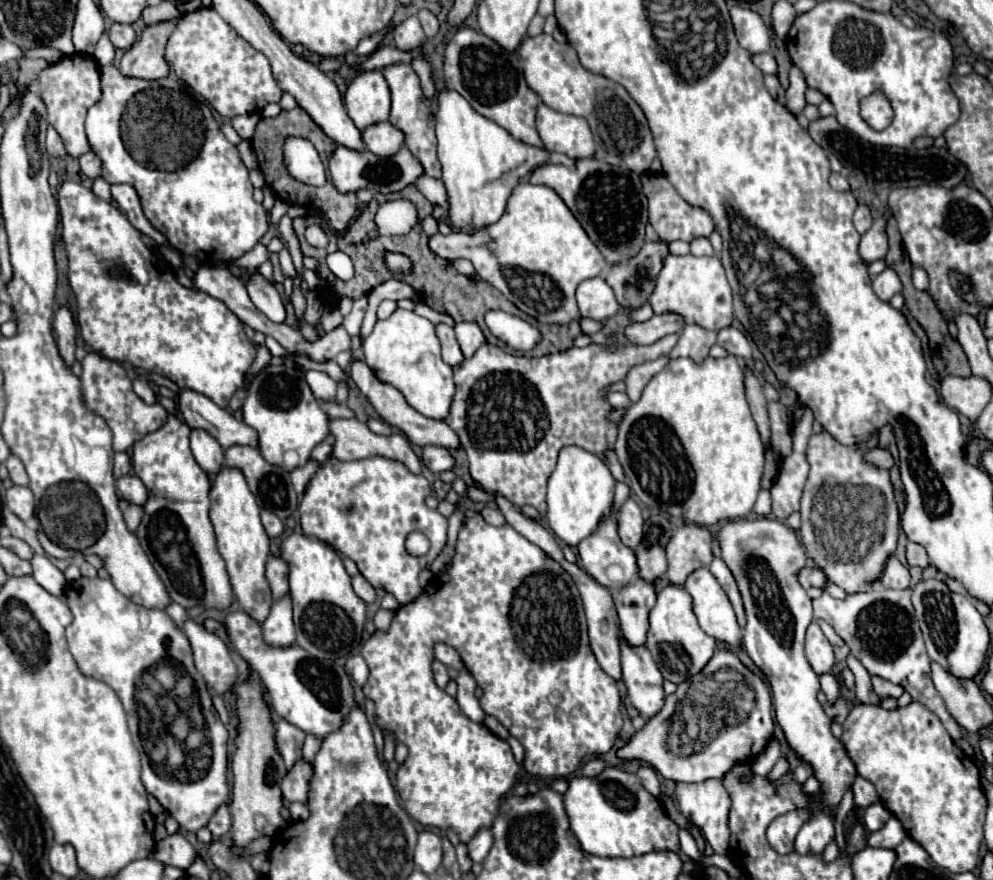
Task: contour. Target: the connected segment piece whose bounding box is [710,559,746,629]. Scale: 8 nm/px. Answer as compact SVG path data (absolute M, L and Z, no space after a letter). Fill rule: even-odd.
M714 559L710 563L710 571L712 575L718 579L718 583L722 585L722 589L726 591L734 611L736 611L736 617L738 617L738 625L744 629L746 627L746 613L744 613L744 605L742 605L742 597L740 597L740 591L738 591L738 585L736 585L736 579L732 575L732 571L728 569L728 565L722 561L722 559Z

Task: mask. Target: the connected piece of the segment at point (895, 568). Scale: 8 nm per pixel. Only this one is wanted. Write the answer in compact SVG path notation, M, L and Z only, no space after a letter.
M888 555L884 563L884 573L874 585L884 585L890 589L908 589L910 587L910 571L896 559L896 555Z

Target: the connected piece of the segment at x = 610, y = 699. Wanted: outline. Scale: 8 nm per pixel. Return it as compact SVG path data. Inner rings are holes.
M480 515L470 517L468 521L464 521L464 525L460 527L458 533L458 541L456 541L456 555L450 561L450 567L438 575L434 575L434 579L426 585L426 589L422 591L422 595L418 599L414 599L412 603L404 605L402 609L398 609L398 613L394 615L388 631L374 631L370 635L370 639L362 645L362 657L366 659L368 667L370 667L370 677L364 685L364 695L370 697L376 703L376 715L374 715L374 723L384 731L390 733L394 737L396 743L404 743L408 747L408 757L404 761L404 765L398 769L398 793L404 801L404 809L408 811L408 815L418 821L424 827L438 827L440 831L448 831L454 827L454 833L458 835L458 839L462 843L468 843L472 839L472 835L478 829L490 827L494 817L498 815L502 797L508 795L516 783L516 775L518 775L518 763L510 751L508 743L502 743L500 737L494 737L494 733L482 725L482 723L474 723L470 721L458 707L458 703L454 701L454 697L450 697L448 693L444 693L442 689L438 689L438 685L434 683L432 677L432 661L434 661L434 645L436 643L446 643L452 645L454 649L458 649L466 669L472 673L472 677L476 679L478 687L484 691L480 701L482 701L482 709L486 711L486 715L496 717L512 737L516 737L522 747L524 747L524 769L532 775L538 777L568 777L572 775L580 761L588 755L604 755L612 749L618 731L622 727L622 715L620 715L620 693L616 687L616 681L602 671L602 667L598 665L590 643L588 643L588 629L586 629L586 617L584 617L584 609L582 609L582 599L580 593L570 577L568 571L562 569L560 563L552 561L538 545L530 543L526 537L522 537L516 529L512 529L510 525L502 525L502 527L494 527L490 523L486 523Z

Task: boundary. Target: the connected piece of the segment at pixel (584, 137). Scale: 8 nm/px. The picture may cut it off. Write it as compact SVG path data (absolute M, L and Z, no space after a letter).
M540 103L536 115L536 127L544 147L550 151L564 153L570 159L592 157L596 151L592 131L584 117L564 115Z

